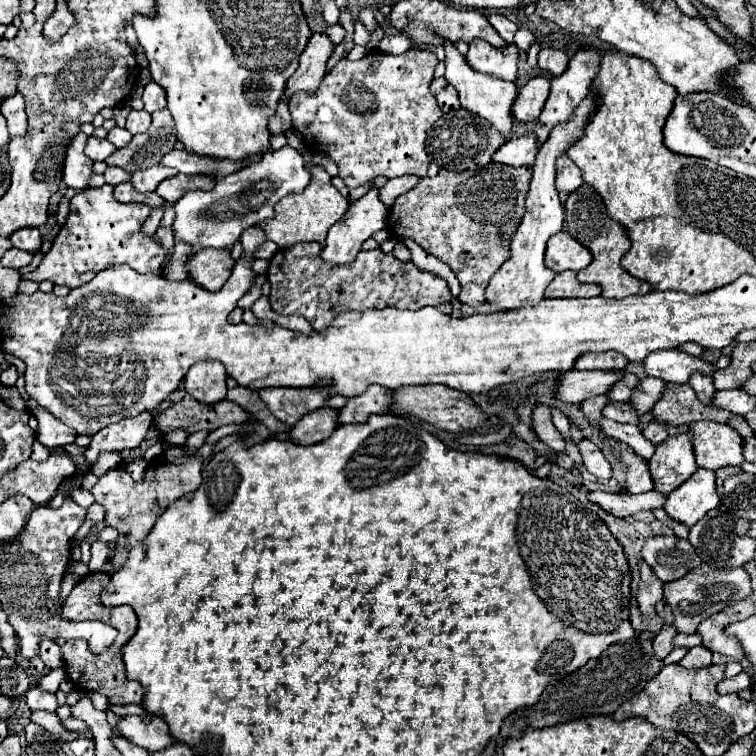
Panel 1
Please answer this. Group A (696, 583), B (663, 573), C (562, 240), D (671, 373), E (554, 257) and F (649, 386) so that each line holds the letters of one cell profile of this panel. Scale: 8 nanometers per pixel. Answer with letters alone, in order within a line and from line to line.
A
B
C E
D
F

